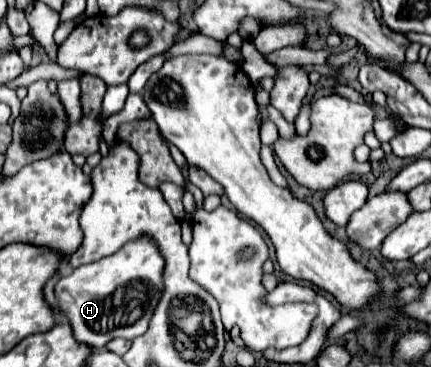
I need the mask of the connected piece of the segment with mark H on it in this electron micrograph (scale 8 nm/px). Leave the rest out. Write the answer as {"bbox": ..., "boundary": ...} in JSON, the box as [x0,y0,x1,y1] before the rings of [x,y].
{"bbox":[55,237,165,351],"boundary":[[[141,237],[137,241],[129,241],[125,243],[117,253],[113,253],[111,257],[103,257],[95,263],[87,263],[81,265],[77,269],[73,269],[71,275],[61,277],[55,285],[55,297],[59,301],[59,311],[67,317],[67,321],[71,323],[73,329],[73,337],[79,343],[85,343],[87,347],[91,347],[91,351],[95,349],[103,349],[111,339],[115,337],[125,337],[125,339],[135,339],[139,335],[143,335],[147,331],[149,319],[153,315],[153,309],[163,293],[163,267],[165,261],[157,249],[157,245],[153,245],[151,239]]]}

